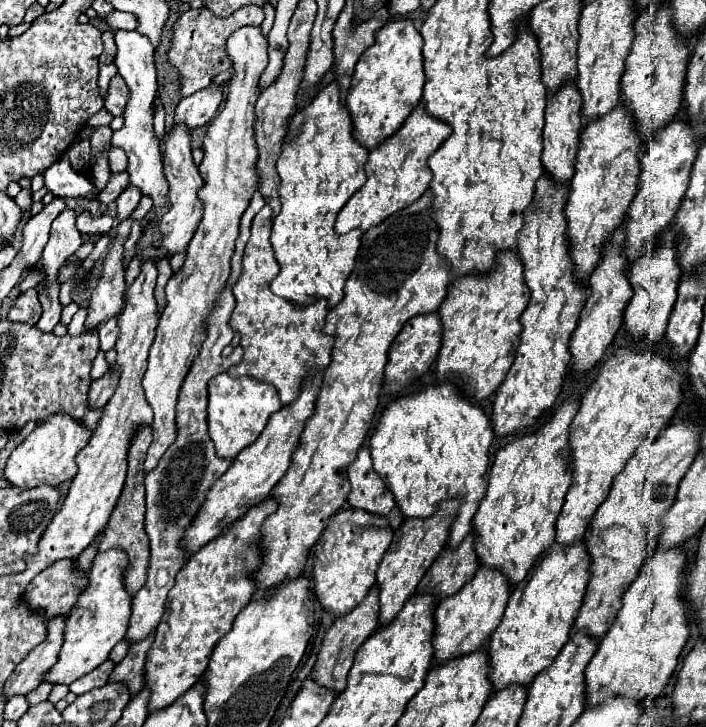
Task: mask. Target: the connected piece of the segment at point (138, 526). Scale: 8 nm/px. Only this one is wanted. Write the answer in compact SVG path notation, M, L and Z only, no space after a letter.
M143 427L135 433L131 447L129 447L129 471L127 471L127 479L125 479L125 487L121 497L115 503L115 509L107 521L107 529L105 529L105 537L99 545L99 551L109 551L109 549L123 549L129 557L129 567L123 575L123 583L125 589L129 591L129 595L135 595L143 585L145 585L145 577L147 577L147 567L149 567L149 539L145 533L145 525L143 525L143 517L145 517L145 485L143 485L143 461L147 455L151 443L151 427Z

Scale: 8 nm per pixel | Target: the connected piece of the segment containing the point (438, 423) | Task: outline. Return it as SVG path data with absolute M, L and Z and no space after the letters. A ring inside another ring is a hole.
M431 383L423 387L421 391L395 399L387 405L385 413L379 419L377 429L371 435L369 441L369 451L373 459L373 469L377 475L385 481L389 491L395 497L395 507L403 515L403 519L425 519L431 517L433 511L437 511L439 503L445 499L461 499L461 507L457 509L457 515L453 519L453 527L449 529L449 539L447 547L459 547L461 541L471 533L471 519L485 497L487 491L487 481L485 481L485 471L489 463L489 445L493 441L493 429L485 413L467 401L451 383Z

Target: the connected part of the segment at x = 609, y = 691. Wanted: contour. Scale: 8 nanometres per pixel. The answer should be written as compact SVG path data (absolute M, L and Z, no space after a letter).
M681 547L649 551L637 579L623 595L623 607L615 625L599 641L593 659L585 669L585 705L601 705L607 697L621 695L637 701L653 701L673 675L679 653L689 639L687 605L681 601L681 575L685 553Z

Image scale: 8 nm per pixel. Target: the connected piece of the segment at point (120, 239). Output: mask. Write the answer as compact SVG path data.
M125 219L117 227L117 235L113 239L111 249L107 251L103 259L103 275L97 283L97 287L91 293L85 329L95 331L101 323L109 321L111 317L117 317L123 309L123 297L125 297L125 241L127 241L133 220Z

